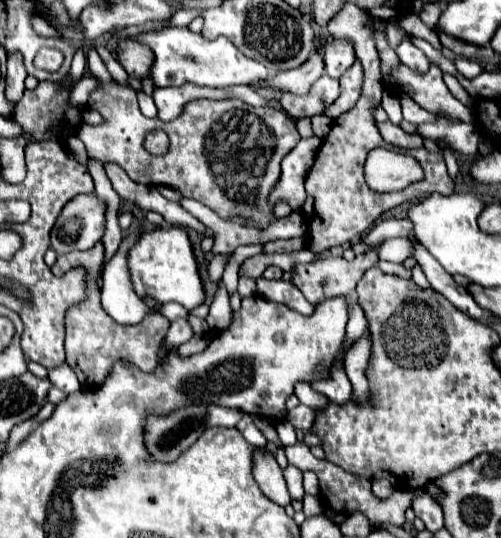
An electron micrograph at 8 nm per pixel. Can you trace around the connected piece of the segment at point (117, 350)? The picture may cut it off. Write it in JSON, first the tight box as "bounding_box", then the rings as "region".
{"bounding_box":[65,282,169,386],"region":[[[91,282],[87,286],[87,298],[81,304],[71,306],[71,310],[67,310],[65,314],[67,362],[75,370],[79,382],[83,386],[99,386],[111,372],[113,362],[117,362],[119,358],[129,360],[143,372],[153,372],[159,362],[157,352],[169,330],[169,320],[161,314],[149,314],[141,324],[121,326],[107,312],[103,312],[99,296],[101,296],[99,288],[95,286],[95,282]]]}

